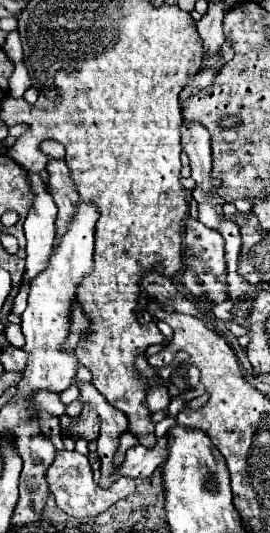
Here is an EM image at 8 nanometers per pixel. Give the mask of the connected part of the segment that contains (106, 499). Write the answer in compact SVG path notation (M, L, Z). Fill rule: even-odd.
M57 451L55 453L55 461L51 463L51 467L47 469L47 485L57 501L57 507L61 511L65 511L71 517L85 517L85 515L97 515L105 509L109 509L111 505L115 505L117 501L129 497L135 493L135 479L133 477L121 477L117 479L109 489L101 489L95 481L93 481L93 469L89 465L89 459L77 451Z

